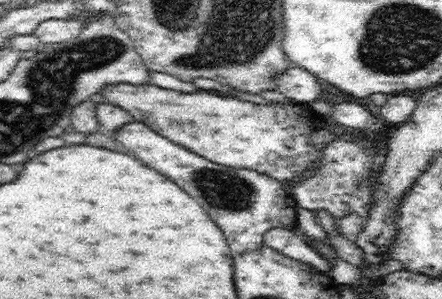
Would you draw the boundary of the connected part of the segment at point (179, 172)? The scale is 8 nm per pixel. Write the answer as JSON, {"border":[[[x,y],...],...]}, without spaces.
{"border":[[[135,120],[116,129],[113,139],[120,141],[128,151],[132,151],[144,165],[154,167],[162,175],[176,181],[188,195],[196,197],[204,211],[216,221],[216,225],[220,225],[234,253],[248,253],[260,249],[264,244],[264,233],[274,227],[297,230],[297,203],[291,185],[280,183],[256,170],[229,168],[214,163],[156,133],[148,124]]]}

